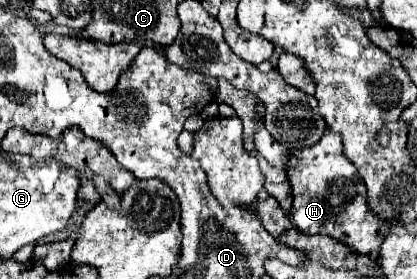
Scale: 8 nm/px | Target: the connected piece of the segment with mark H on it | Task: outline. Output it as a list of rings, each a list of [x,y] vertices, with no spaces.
[[[326,127],[322,141],[314,143],[314,147],[290,151],[286,175],[292,185],[290,221],[302,233],[334,237],[336,241],[354,247],[358,253],[376,255],[380,251],[380,245],[384,241],[382,227],[386,221],[370,211],[366,185],[362,183],[358,169],[344,155],[342,137],[338,133]]]

